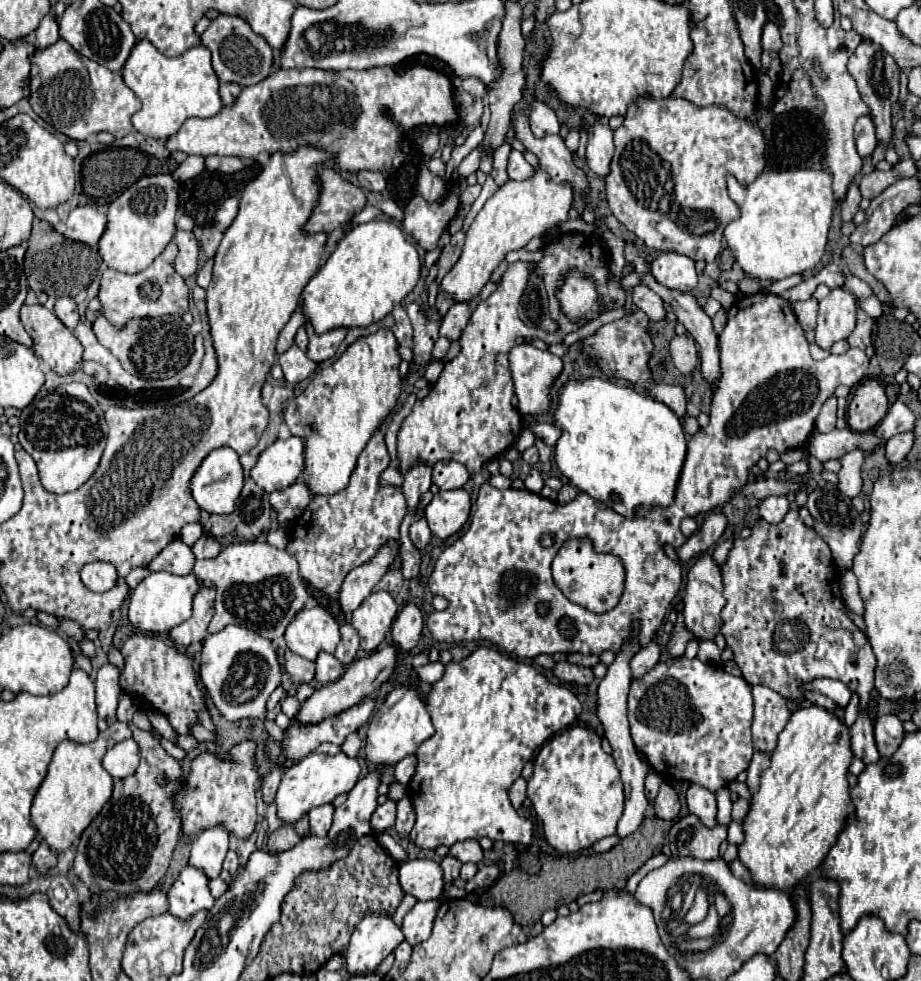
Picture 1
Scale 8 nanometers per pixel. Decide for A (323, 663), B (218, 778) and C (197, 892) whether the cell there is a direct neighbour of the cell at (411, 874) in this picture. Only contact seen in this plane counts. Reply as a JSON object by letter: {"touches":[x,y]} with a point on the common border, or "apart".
{"A":"apart","B":"apart","C":"apart"}

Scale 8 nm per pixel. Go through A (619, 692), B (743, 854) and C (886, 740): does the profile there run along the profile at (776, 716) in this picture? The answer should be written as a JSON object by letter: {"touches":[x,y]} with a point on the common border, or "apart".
{"A":"apart","B":{"touches":[780,732]},"C":"apart"}

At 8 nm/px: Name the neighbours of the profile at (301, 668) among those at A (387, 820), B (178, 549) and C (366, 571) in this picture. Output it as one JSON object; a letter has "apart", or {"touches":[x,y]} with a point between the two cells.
{"A":"apart","B":"apart","C":"apart"}

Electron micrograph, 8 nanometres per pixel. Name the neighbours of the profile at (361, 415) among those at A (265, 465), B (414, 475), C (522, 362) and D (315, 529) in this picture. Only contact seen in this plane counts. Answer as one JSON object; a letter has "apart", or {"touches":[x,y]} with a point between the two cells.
{"A":{"touches":[304,451]},"B":"apart","C":"apart","D":{"touches":[350,474]}}

